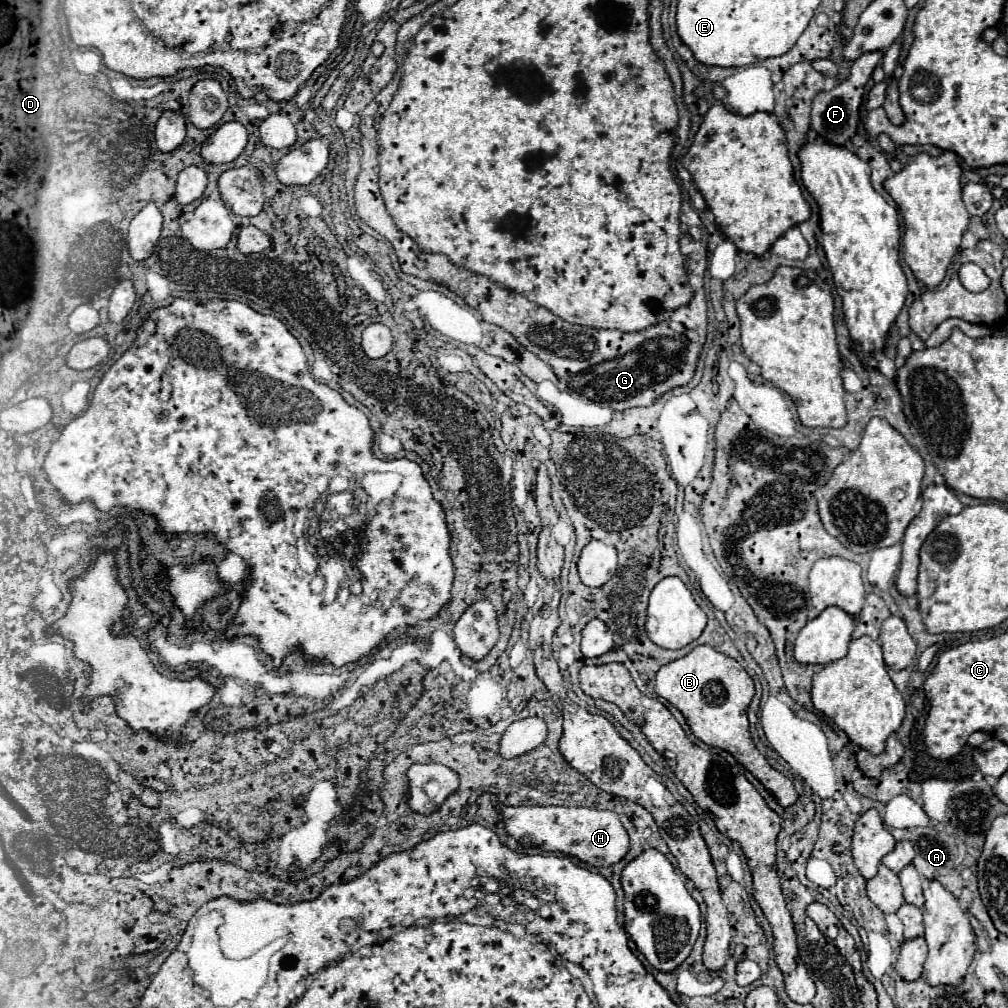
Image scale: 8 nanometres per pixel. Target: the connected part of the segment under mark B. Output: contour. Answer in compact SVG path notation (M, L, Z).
M699 645L685 657L663 665L657 671L655 693L675 705L687 719L693 735L711 747L731 753L747 771L751 771L761 785L777 799L779 805L789 807L797 801L797 791L785 775L775 771L767 759L757 751L749 733L747 707L755 695L755 685L749 673L731 657L715 651L709 645Z

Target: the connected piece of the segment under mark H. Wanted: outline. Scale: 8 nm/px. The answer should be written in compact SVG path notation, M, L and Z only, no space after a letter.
M503 807L503 821L509 835L523 847L539 847L543 851L573 855L583 863L607 867L621 861L629 849L629 837L613 811L589 807Z

